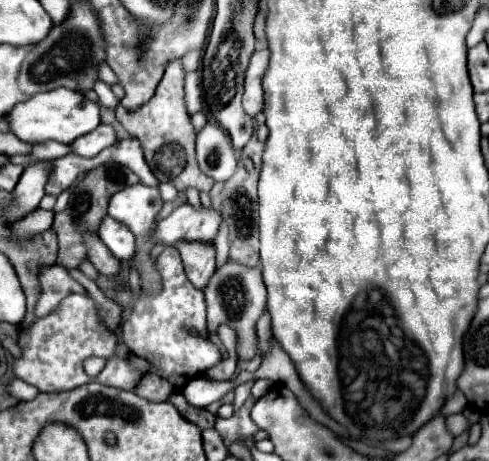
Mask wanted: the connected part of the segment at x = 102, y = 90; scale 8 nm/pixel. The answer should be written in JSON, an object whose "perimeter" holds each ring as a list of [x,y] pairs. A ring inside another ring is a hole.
{"perimeter":[[[97,82],[97,84],[95,84],[95,92],[97,92],[97,96],[99,96],[99,104],[101,104],[101,106],[111,108],[111,110],[115,110],[115,106],[119,106],[119,98],[111,92],[111,88],[109,88],[107,84]]]}

